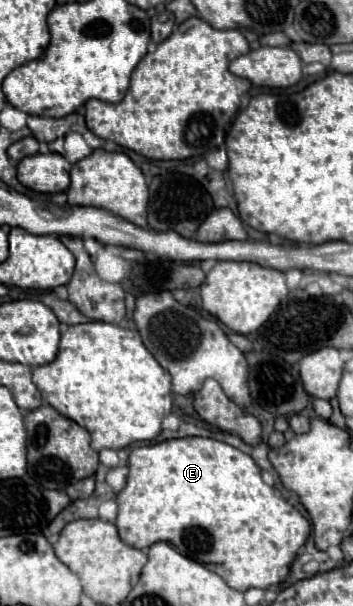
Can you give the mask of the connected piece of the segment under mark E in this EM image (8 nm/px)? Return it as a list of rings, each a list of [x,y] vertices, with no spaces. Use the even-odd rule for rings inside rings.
[[[206,437],[166,439],[130,451],[128,481],[116,495],[116,527],[122,541],[134,549],[148,549],[156,541],[174,545],[182,555],[204,563],[218,573],[232,589],[268,589],[288,577],[290,565],[310,535],[310,525],[298,509],[288,505],[272,487],[262,481],[260,467],[236,447]]]

